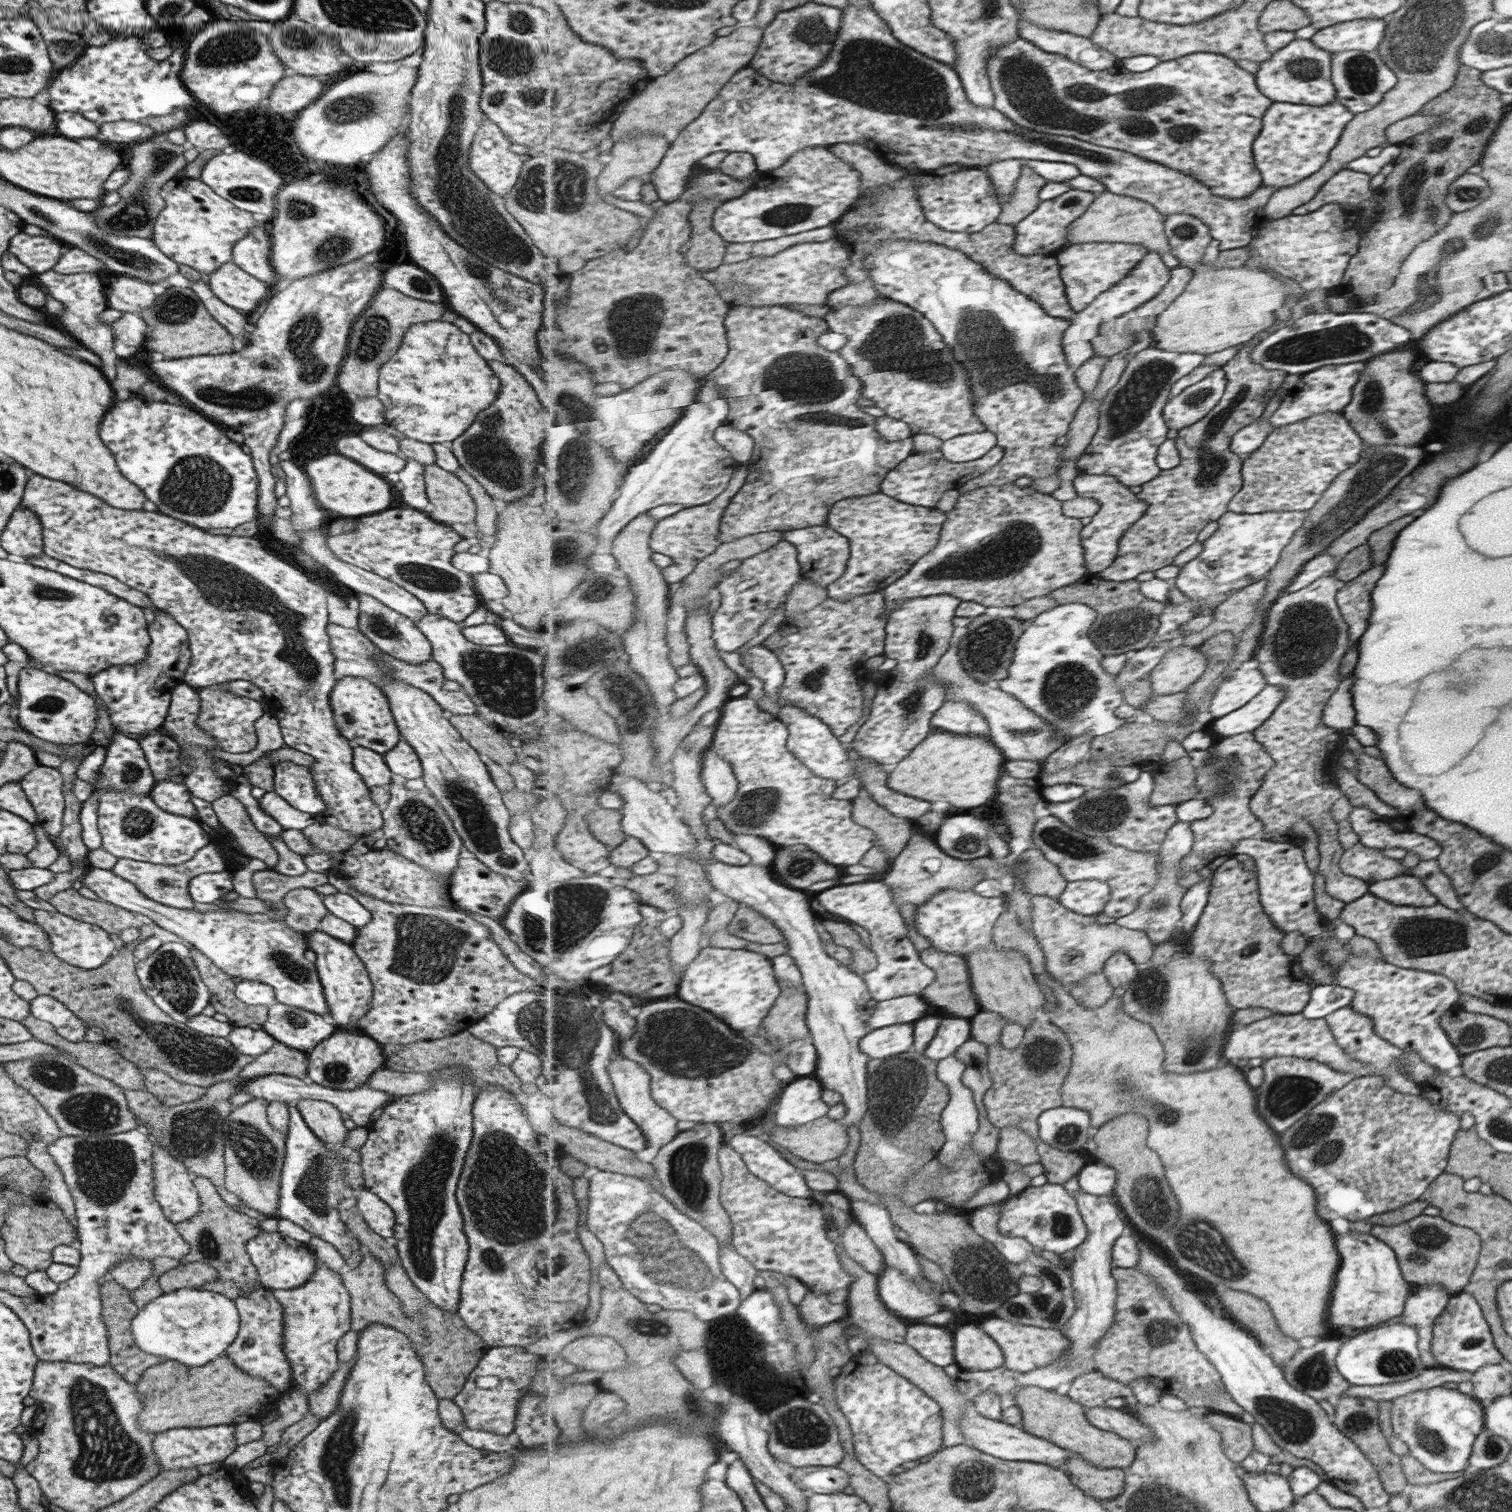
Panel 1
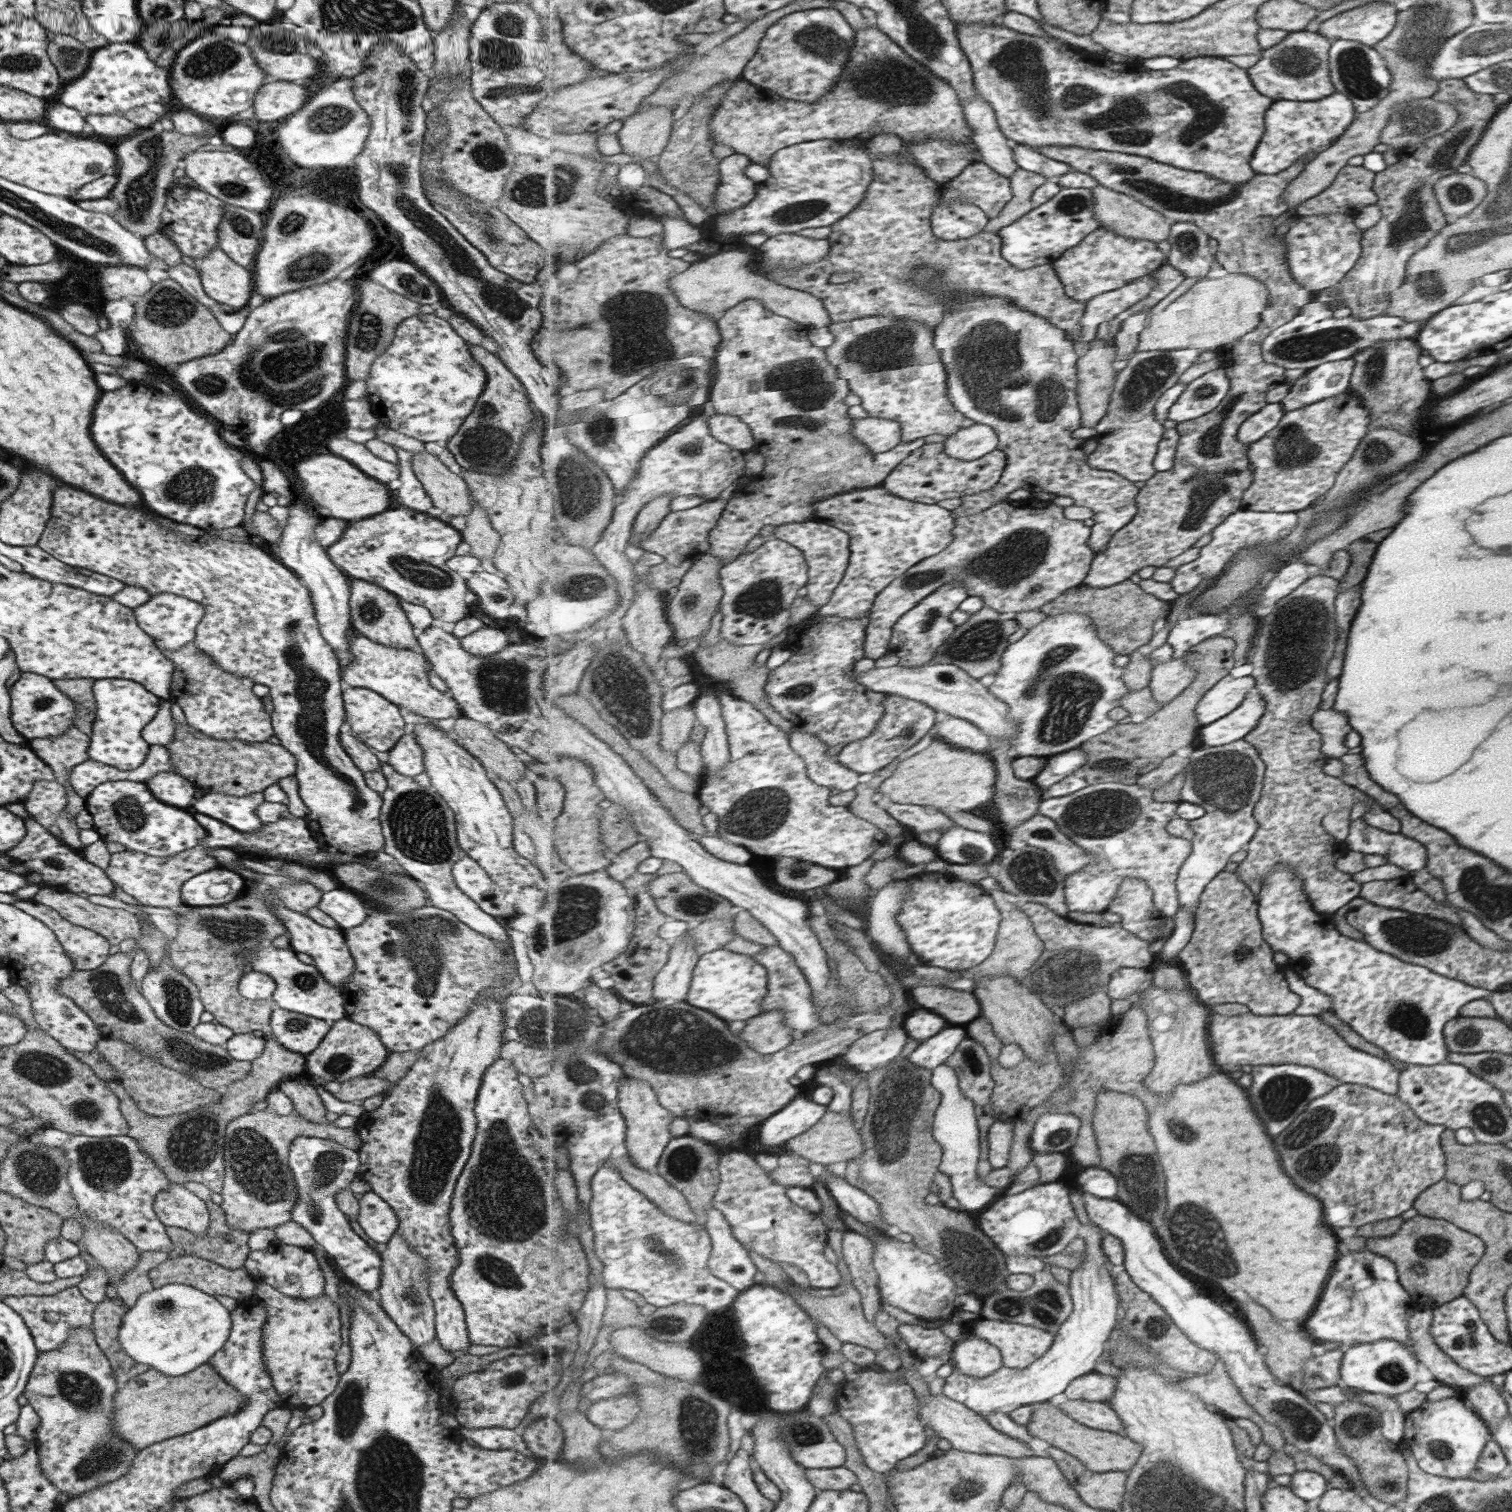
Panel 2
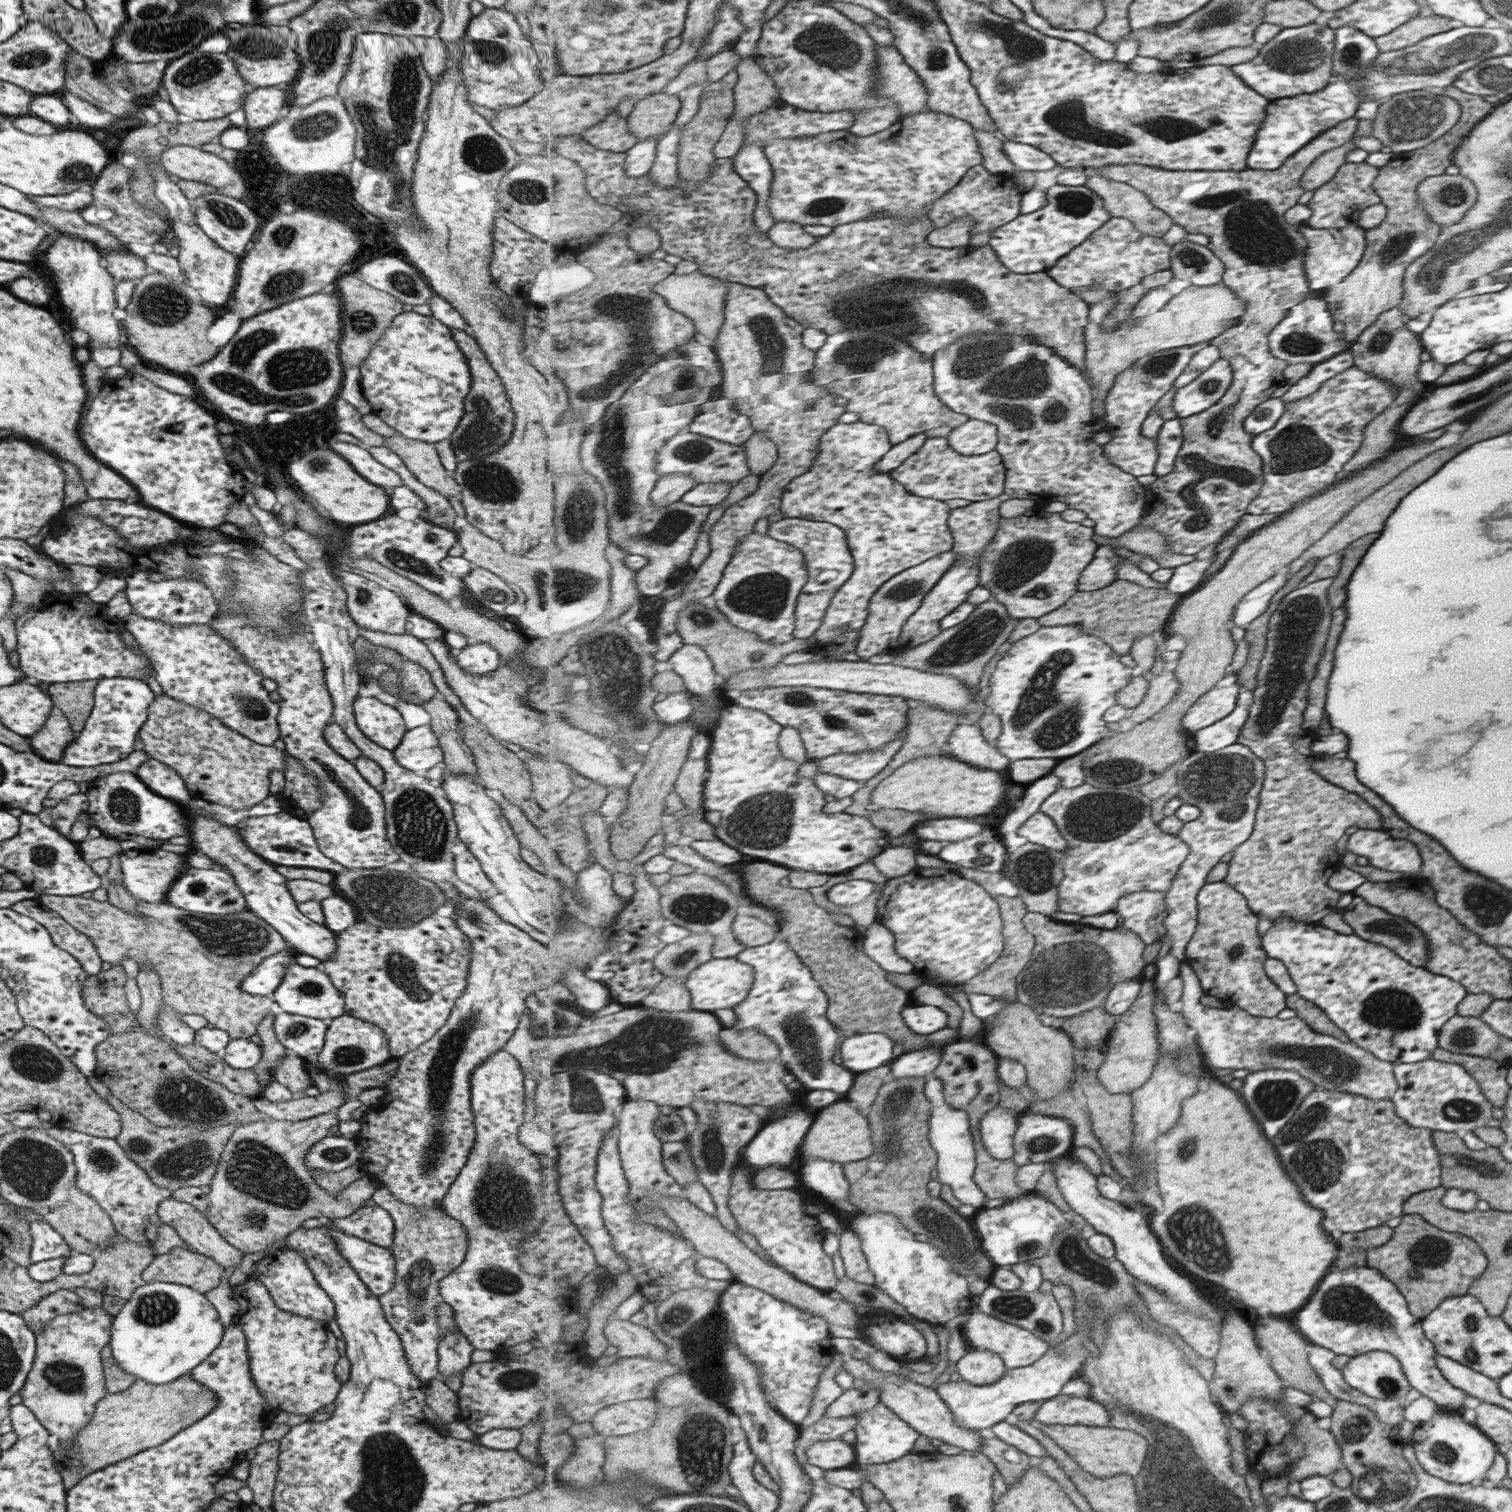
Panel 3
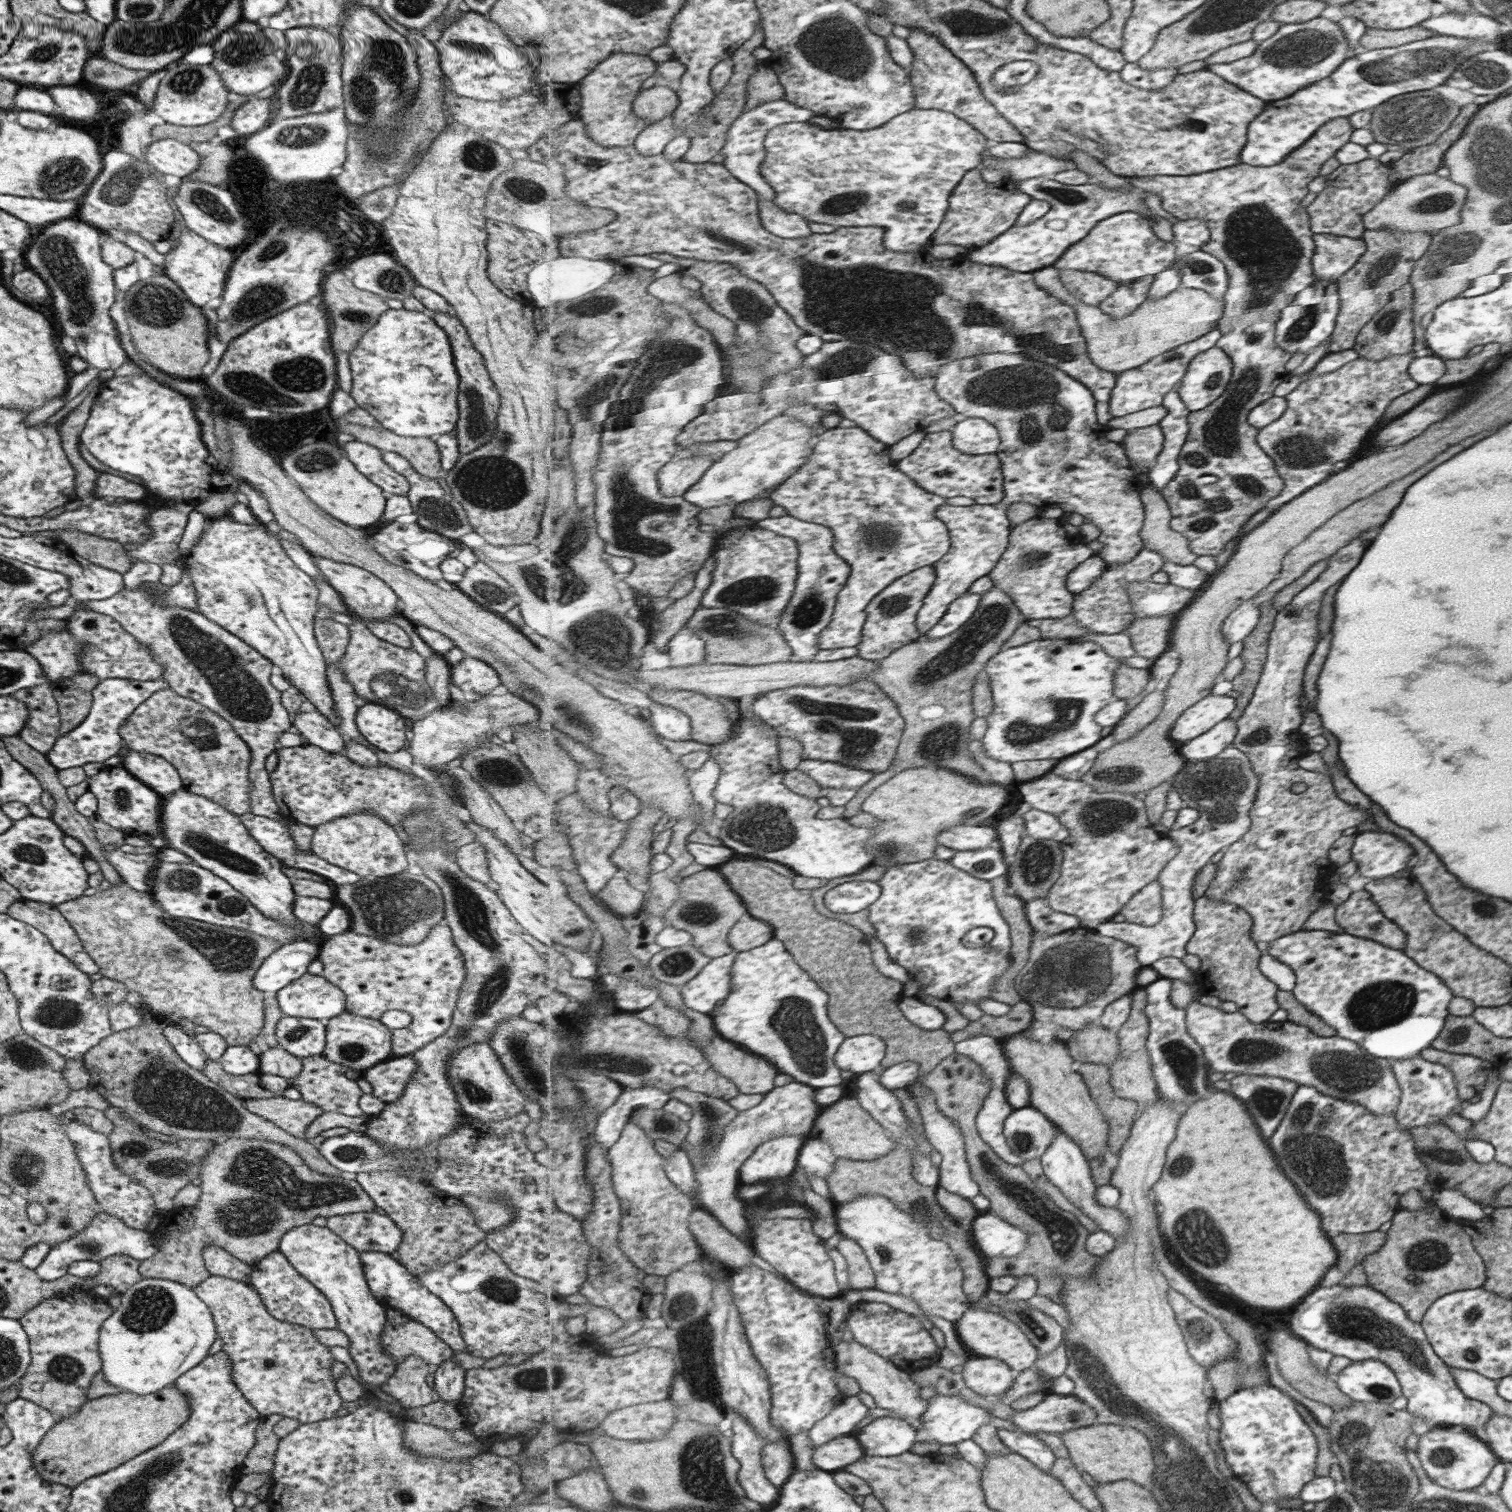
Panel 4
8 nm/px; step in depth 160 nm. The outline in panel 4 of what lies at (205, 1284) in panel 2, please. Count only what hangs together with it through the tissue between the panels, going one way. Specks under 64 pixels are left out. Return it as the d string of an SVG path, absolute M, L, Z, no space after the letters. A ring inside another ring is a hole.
M229 1138L218 1141L202 1157L198 1177L201 1183L197 1202L191 1207L173 1207L165 1215L160 1215L155 1238L158 1249L153 1256L140 1261L138 1273L142 1278L173 1280L192 1288L210 1275L202 1258L202 1248L205 1245L225 1249L241 1262L251 1265L270 1252L277 1251L279 1239L289 1229L309 1224L317 1216L329 1218L354 1212L369 1212L374 1207L374 1202L354 1178L319 1174L308 1168L292 1148L267 1140Z

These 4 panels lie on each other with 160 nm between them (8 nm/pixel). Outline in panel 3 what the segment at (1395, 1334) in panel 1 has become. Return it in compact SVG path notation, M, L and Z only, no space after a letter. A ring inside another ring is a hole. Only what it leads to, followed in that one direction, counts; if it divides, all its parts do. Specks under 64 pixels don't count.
M1373 1351L1351 1357L1340 1372L1352 1390L1371 1398L1402 1401L1410 1390L1401 1365L1387 1352Z

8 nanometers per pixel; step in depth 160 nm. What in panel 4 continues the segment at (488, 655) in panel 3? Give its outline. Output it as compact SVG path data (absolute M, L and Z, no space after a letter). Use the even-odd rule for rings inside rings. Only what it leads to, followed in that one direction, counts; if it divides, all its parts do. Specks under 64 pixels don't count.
M464 656L457 666L450 667L451 683L467 696L489 694L500 682L498 675L483 661L469 657Z

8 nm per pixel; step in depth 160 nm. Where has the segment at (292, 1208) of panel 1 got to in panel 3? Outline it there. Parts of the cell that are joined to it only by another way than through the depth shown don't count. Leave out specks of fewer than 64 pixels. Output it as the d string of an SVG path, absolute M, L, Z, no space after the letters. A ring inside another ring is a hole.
M327 1136L309 1147L304 1154L304 1167L315 1179L316 1172L337 1172L359 1163L361 1147L352 1139ZM323 1217L321 1226L332 1236L338 1253L356 1272L359 1280L374 1294L379 1296L390 1291L394 1283L394 1258L388 1248L383 1248L366 1240L361 1240L336 1228L335 1220Z

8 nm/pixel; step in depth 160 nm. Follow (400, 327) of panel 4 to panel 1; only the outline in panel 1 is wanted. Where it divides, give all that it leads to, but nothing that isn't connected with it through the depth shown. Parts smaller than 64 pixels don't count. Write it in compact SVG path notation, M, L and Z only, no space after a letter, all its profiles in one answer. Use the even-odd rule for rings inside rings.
M432 320L412 324L404 334L395 356L379 370L375 397L383 406L383 426L392 426L417 442L450 444L469 428L477 413L495 401L497 375L477 354L468 335L453 323Z

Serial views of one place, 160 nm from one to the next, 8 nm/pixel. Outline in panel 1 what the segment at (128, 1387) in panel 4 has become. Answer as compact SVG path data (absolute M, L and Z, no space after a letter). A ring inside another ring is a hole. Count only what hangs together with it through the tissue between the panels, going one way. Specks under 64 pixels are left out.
M178 1288L139 1308L130 1320L130 1331L141 1352L195 1368L223 1354L236 1338L239 1323L234 1301L229 1297L201 1288Z

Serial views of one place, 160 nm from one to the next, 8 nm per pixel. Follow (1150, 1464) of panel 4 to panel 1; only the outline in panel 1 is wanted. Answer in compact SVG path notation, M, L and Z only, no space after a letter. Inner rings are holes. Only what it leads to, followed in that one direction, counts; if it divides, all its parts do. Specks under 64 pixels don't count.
M1037 1386L1029 1388L1019 1388L1015 1392L1016 1406L1023 1411L1022 1425L1027 1432L1035 1436L1045 1437L1053 1441L1061 1448L1075 1452L1078 1456L1083 1456L1092 1465L1101 1468L1129 1468L1134 1464L1138 1447L1130 1439L1119 1436L1115 1432L1096 1428L1091 1424L1086 1415L1086 1410L1081 1403L1073 1400L1070 1393L1067 1395L1057 1394L1055 1391L1045 1390Z

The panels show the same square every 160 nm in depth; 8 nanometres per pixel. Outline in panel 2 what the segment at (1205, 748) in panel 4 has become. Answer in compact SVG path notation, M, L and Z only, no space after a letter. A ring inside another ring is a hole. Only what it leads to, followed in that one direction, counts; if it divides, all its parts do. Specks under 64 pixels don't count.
M1254 686L1235 711L1200 729L1197 744L1216 747L1243 739L1257 727L1265 710L1265 700Z

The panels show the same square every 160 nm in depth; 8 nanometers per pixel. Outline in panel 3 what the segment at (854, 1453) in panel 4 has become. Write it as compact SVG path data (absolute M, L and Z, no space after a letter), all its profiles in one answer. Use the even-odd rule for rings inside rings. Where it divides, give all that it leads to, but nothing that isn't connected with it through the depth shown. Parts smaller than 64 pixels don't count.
M842 1438L817 1441L807 1448L809 1464L825 1471L851 1467L856 1460L856 1446Z

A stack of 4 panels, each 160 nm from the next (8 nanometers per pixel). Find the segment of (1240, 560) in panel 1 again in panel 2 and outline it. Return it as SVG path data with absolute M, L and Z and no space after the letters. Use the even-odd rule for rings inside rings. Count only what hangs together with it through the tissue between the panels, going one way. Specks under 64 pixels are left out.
M1239 510L1232 512L1224 523L1219 524L1210 534L1210 541L1207 546L1200 549L1200 557L1184 564L1176 569L1175 578L1170 582L1172 587L1179 593L1193 592L1199 586L1203 586L1205 582L1211 586L1211 582L1221 576L1223 568L1230 564L1230 561L1245 548L1245 546L1265 546L1265 544L1273 544L1279 538L1287 536L1291 532L1291 528L1295 526L1295 513L1276 513L1276 512L1253 512L1247 510Z

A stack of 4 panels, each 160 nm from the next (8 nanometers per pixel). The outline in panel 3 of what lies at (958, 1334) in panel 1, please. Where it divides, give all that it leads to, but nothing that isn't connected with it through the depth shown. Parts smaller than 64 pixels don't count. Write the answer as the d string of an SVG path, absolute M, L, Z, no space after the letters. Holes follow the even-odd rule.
M970 1349L957 1363L958 1373L964 1381L975 1386L999 1382L1008 1372L1003 1358L991 1350Z

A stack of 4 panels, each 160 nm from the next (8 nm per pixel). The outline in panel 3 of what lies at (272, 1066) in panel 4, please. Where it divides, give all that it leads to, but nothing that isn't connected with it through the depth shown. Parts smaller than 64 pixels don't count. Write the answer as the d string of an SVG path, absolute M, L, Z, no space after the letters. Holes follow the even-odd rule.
M287 1052L272 1072L272 1080L287 1088L293 1099L301 1097L301 1092L312 1086L307 1070L303 1069L304 1061L301 1057Z

